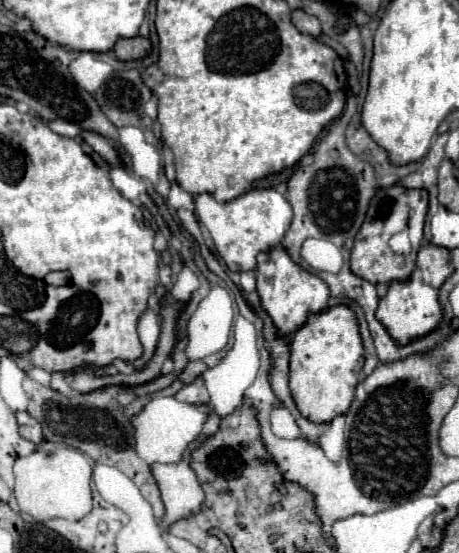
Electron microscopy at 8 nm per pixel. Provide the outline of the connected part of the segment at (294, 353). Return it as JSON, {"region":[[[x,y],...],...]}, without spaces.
{"region":[[[342,304],[326,308],[324,312],[318,314],[310,314],[306,324],[290,336],[290,390],[300,414],[312,422],[330,422],[334,416],[344,414],[354,398],[354,388],[358,384],[358,374],[362,366],[364,346],[356,314]]]}

